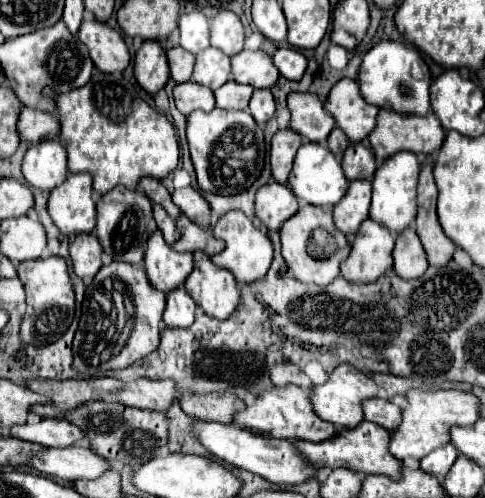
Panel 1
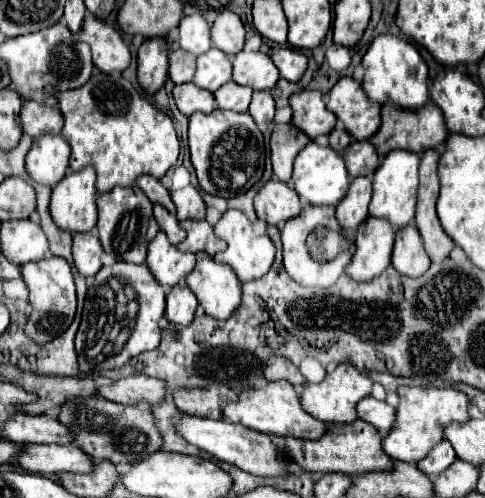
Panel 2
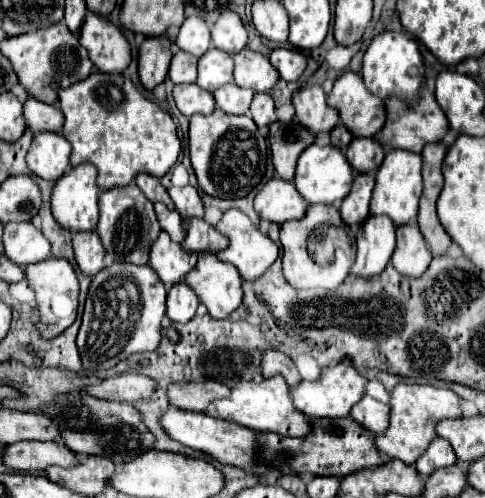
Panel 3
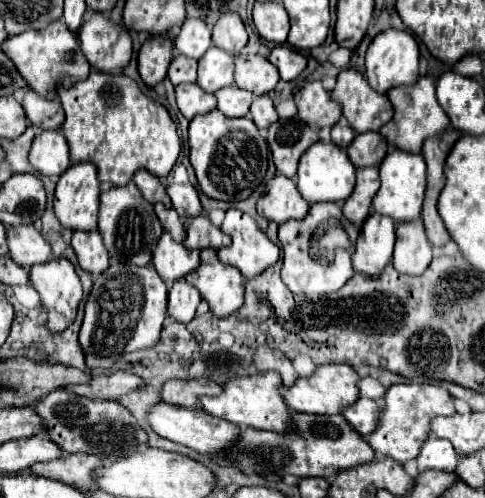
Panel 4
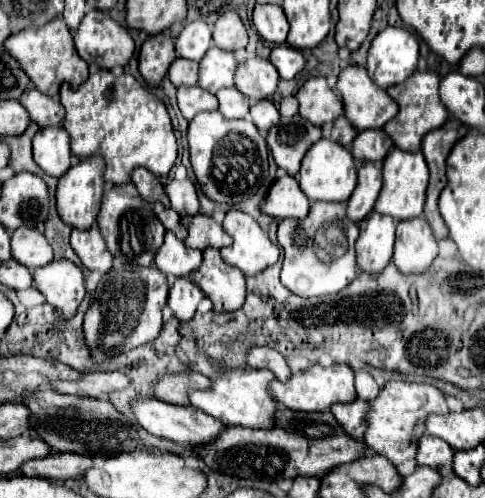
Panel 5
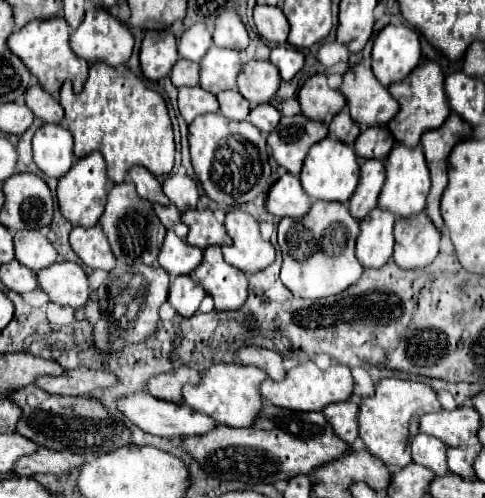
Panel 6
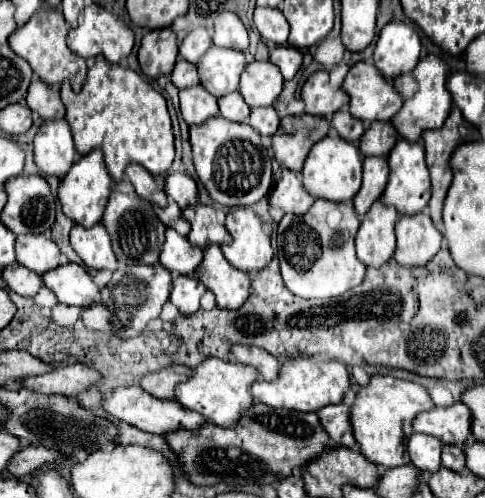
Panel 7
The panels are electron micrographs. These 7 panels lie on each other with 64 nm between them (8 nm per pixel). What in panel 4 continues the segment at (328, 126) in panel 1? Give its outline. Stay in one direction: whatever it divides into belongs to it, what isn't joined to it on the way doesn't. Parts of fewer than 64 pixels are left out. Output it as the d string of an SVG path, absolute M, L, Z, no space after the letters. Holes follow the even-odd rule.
M320 80L308 82L304 88L300 88L294 94L294 100L298 106L298 118L314 128L334 126L342 116L342 108L322 88Z

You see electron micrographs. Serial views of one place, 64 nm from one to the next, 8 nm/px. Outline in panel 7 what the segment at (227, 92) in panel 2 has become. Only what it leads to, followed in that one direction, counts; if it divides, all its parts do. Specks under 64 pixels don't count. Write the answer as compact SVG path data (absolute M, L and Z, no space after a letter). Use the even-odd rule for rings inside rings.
M230 92L218 98L218 106L220 106L220 116L232 122L246 122L250 116L250 106L244 102L240 92Z

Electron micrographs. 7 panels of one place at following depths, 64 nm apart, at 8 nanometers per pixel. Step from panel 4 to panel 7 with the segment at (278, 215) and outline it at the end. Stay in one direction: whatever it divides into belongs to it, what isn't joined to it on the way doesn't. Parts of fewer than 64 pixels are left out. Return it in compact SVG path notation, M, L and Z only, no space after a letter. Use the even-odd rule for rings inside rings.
M284 170L282 178L274 184L268 194L268 204L272 208L282 208L286 214L304 214L314 204L314 198L304 190L300 176L292 170Z

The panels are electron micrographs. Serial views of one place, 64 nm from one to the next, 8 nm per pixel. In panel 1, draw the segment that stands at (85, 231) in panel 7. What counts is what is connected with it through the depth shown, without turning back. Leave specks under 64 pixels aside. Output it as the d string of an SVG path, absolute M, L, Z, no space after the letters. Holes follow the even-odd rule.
M94 232L78 234L70 244L70 258L74 274L82 280L90 280L102 266L102 246Z

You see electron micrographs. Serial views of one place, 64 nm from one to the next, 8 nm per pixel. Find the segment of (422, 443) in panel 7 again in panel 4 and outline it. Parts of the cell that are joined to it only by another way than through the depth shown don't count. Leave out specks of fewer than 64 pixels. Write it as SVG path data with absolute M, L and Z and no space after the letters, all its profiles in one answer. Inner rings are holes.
M432 436L424 446L418 460L418 472L426 470L450 470L454 472L458 466L458 456L448 440Z

